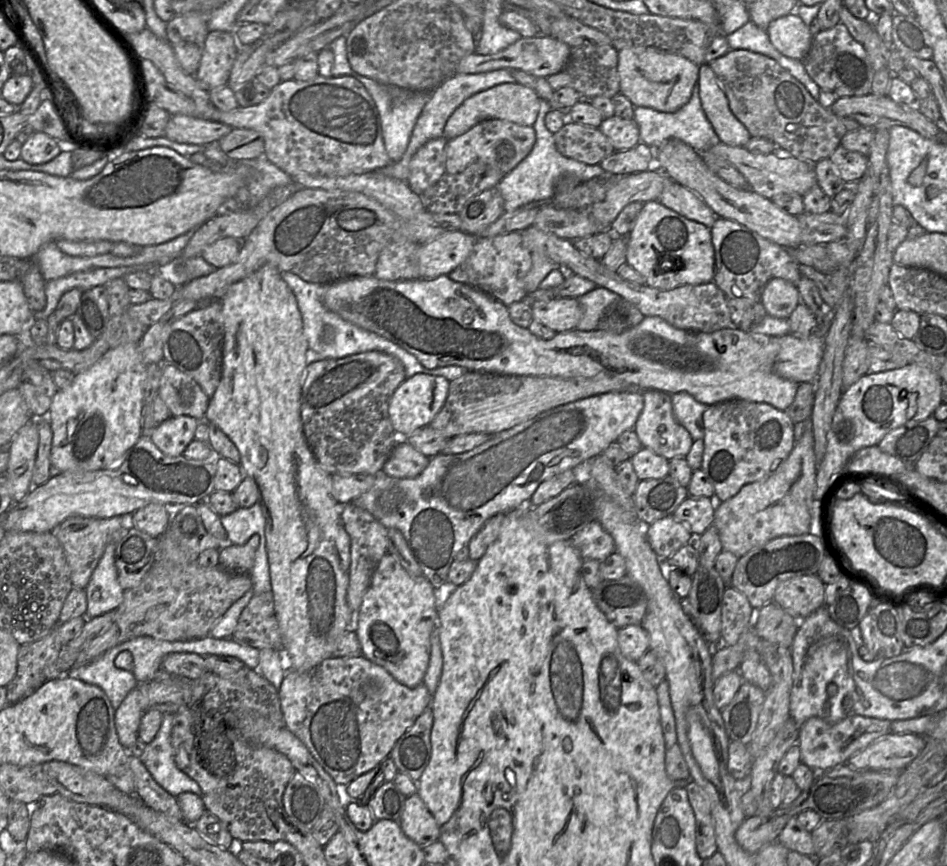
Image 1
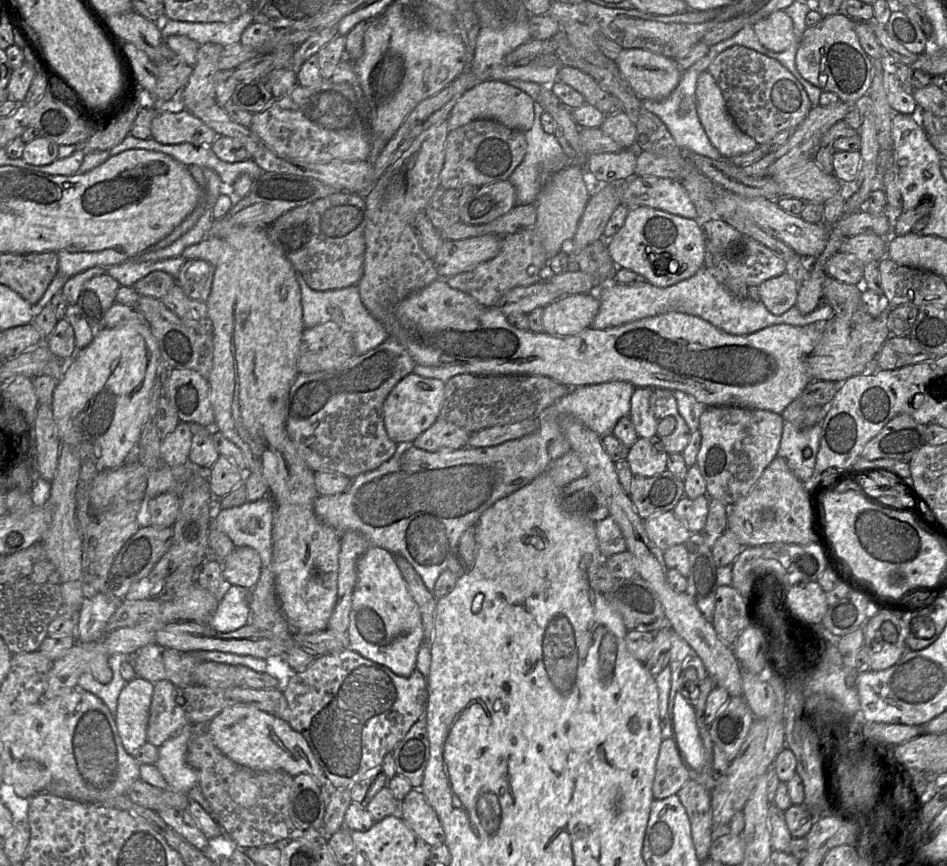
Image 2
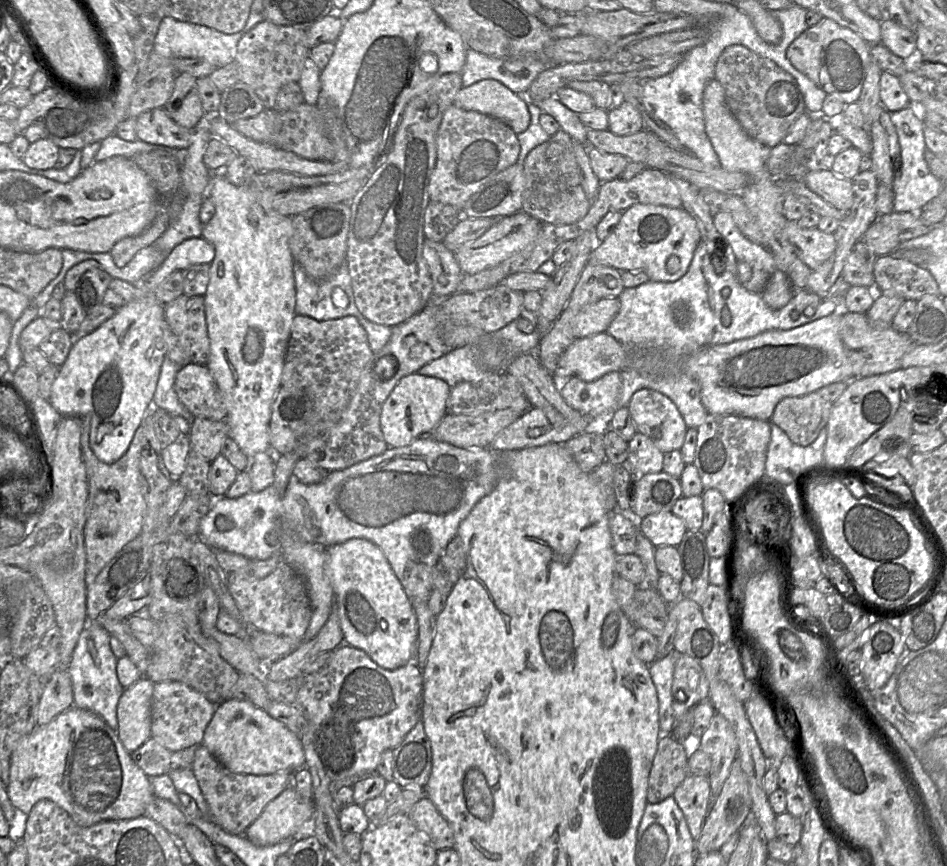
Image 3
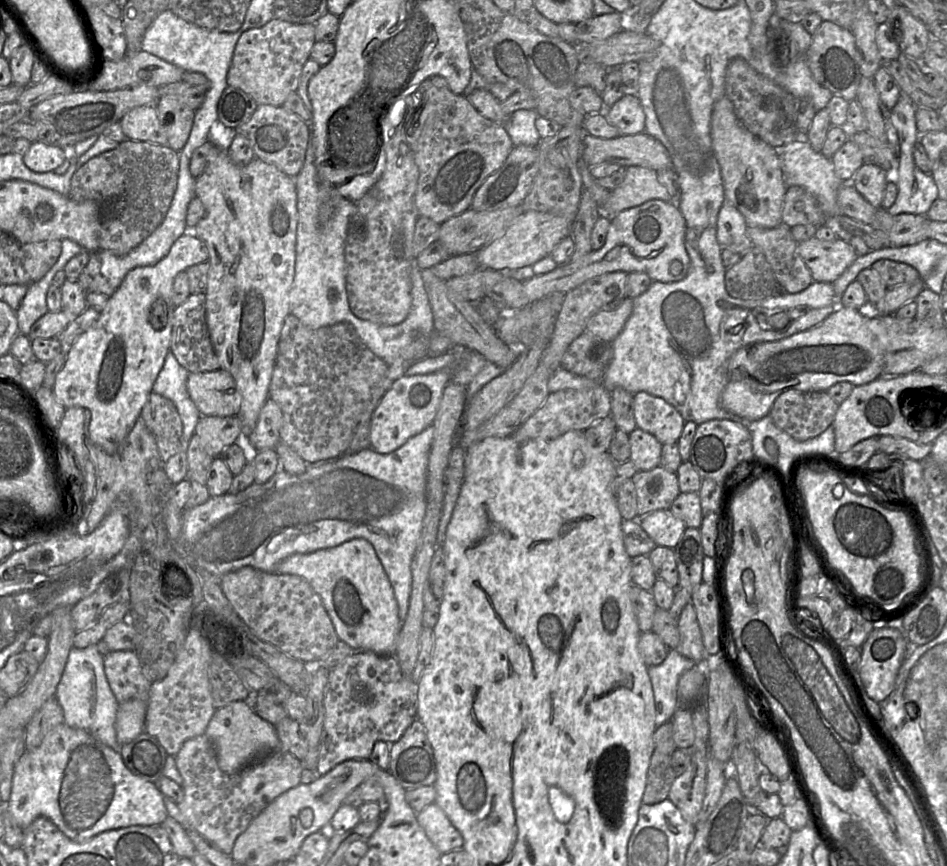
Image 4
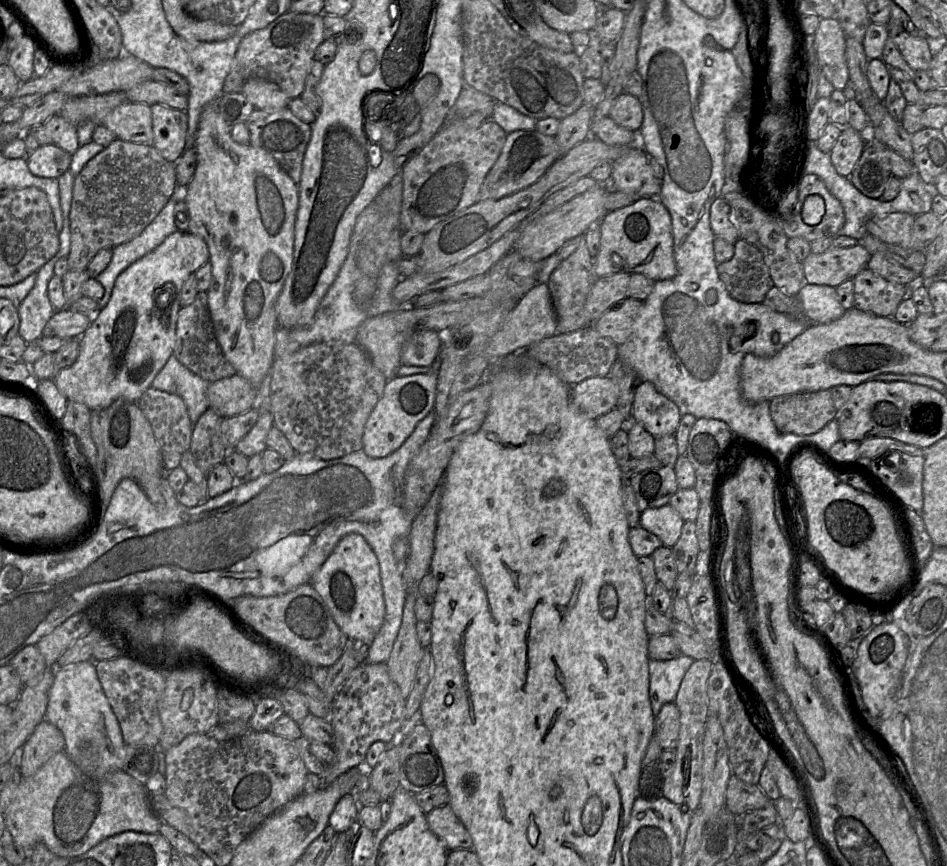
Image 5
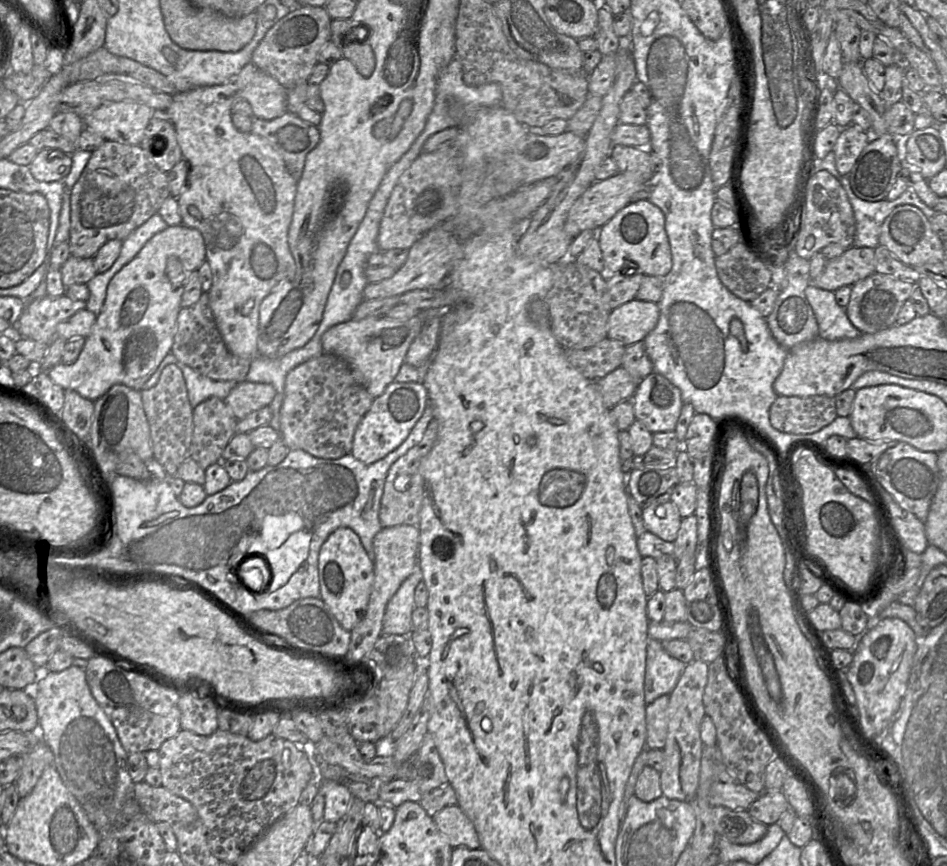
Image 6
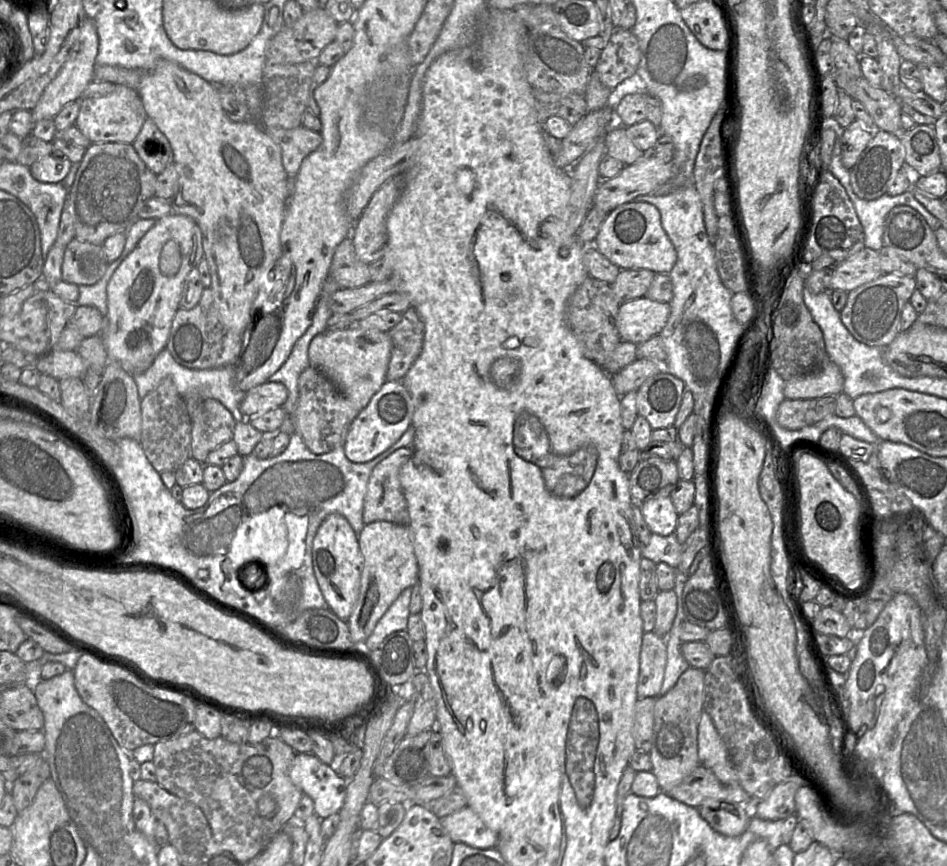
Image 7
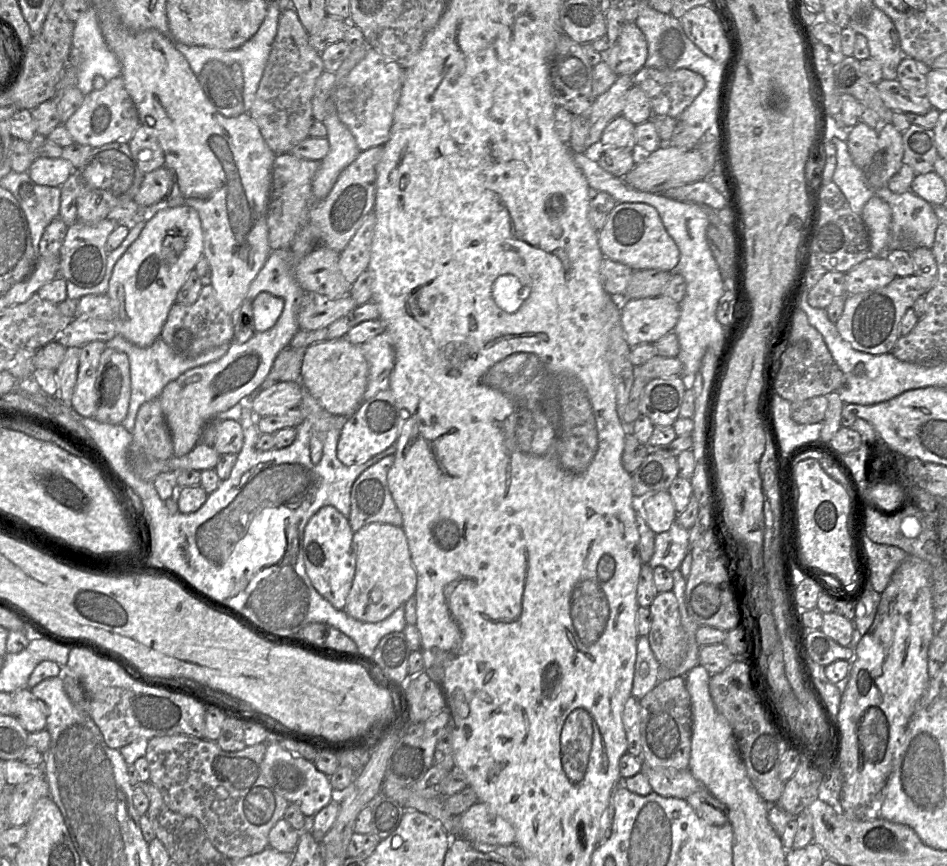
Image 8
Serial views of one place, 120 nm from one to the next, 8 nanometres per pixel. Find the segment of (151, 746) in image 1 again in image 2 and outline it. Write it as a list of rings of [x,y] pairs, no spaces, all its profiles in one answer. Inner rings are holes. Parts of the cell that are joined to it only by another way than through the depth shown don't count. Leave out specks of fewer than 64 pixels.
[[[187,724],[179,733],[158,747],[158,760],[154,764],[168,784],[168,789],[187,794],[198,785],[196,772],[186,761],[186,752],[195,726]]]

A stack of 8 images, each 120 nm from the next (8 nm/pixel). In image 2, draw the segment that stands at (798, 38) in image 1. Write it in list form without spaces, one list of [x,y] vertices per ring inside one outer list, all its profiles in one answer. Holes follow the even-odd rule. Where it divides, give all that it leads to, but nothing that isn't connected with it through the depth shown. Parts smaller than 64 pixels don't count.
[[[778,10],[753,24],[759,42],[773,52],[785,51],[795,39],[792,19]]]

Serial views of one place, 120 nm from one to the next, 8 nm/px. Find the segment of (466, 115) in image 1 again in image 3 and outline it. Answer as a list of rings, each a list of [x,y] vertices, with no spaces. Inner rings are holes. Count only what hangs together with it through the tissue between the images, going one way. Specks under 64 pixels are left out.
[[[484,79],[462,87],[453,104],[464,110],[481,112],[506,123],[519,134],[530,124],[528,102],[497,80]]]

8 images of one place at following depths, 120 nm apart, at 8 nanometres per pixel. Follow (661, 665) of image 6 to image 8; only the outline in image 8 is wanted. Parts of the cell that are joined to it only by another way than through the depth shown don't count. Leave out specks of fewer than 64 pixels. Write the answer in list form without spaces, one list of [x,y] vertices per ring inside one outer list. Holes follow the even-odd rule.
[[[638,636],[637,654],[631,695],[643,698],[659,682],[659,662],[651,650],[647,636]]]

